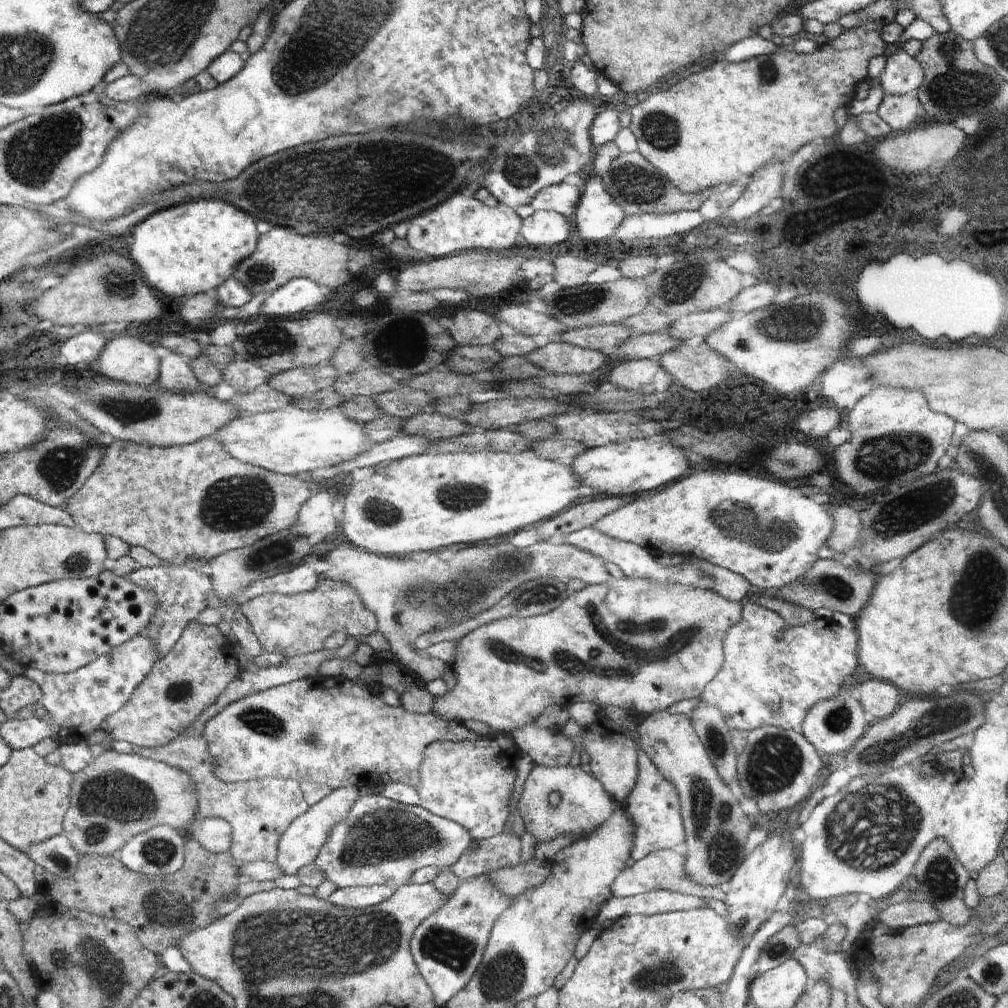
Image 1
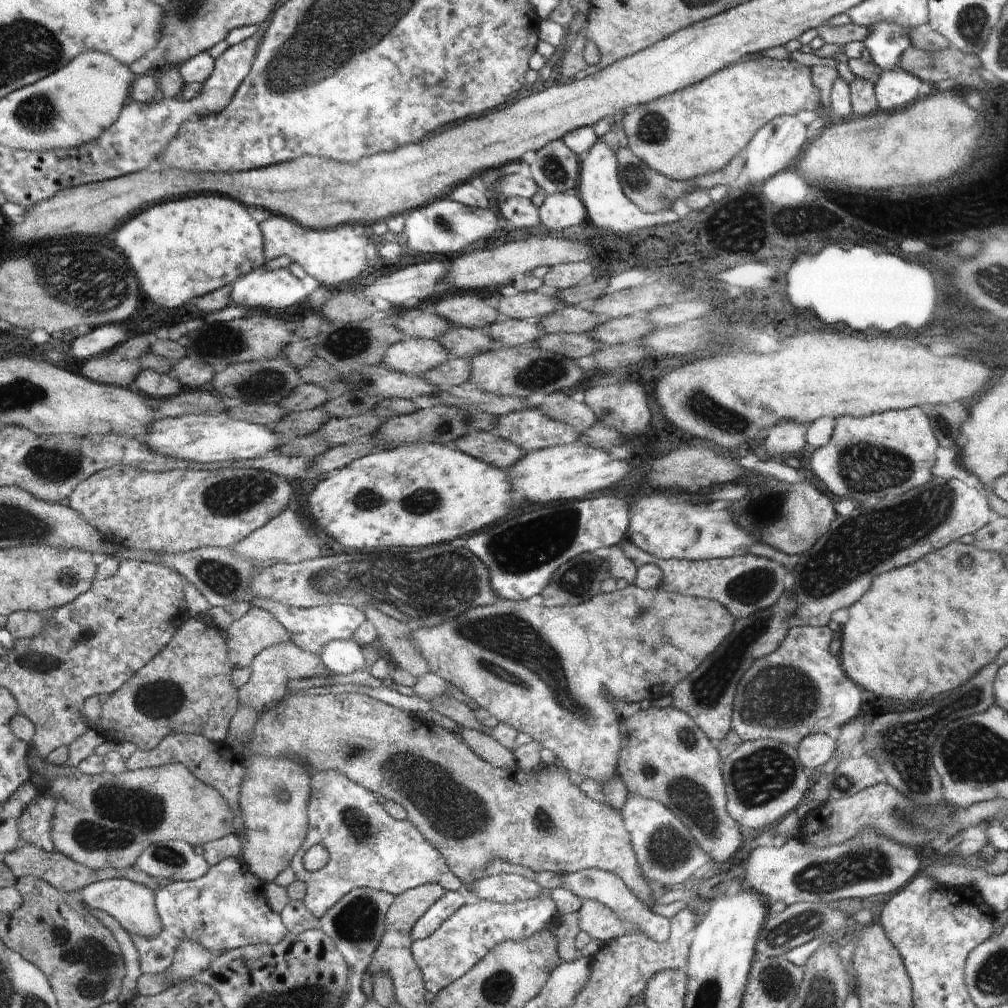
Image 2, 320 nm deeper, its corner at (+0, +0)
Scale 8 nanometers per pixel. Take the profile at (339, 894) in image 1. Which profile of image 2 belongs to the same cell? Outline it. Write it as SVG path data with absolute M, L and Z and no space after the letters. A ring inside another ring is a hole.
M358 887L345 894L336 905L327 910L319 920L320 928L333 940L338 942L338 950L350 958L354 966L354 988L360 988L360 980L370 964L380 939L384 936L385 916L394 902L394 895L378 889Z

